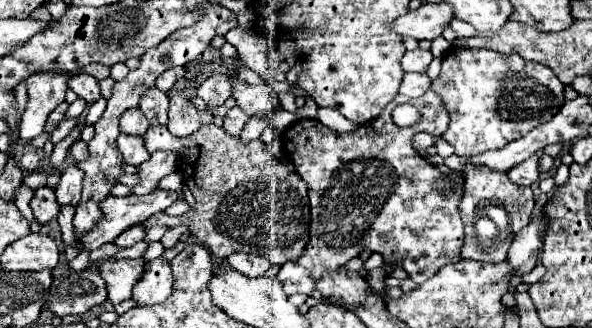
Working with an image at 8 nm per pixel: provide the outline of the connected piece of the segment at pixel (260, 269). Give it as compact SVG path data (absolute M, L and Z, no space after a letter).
M231 253L227 257L227 263L231 269L241 271L247 277L263 277L269 269L269 261L261 255L245 255L245 253Z

